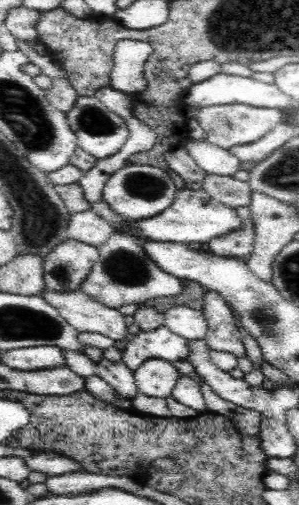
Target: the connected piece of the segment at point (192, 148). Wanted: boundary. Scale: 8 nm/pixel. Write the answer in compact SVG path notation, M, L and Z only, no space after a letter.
M185 140L184 150L207 174L233 176L240 169L240 160L228 150L205 140Z

